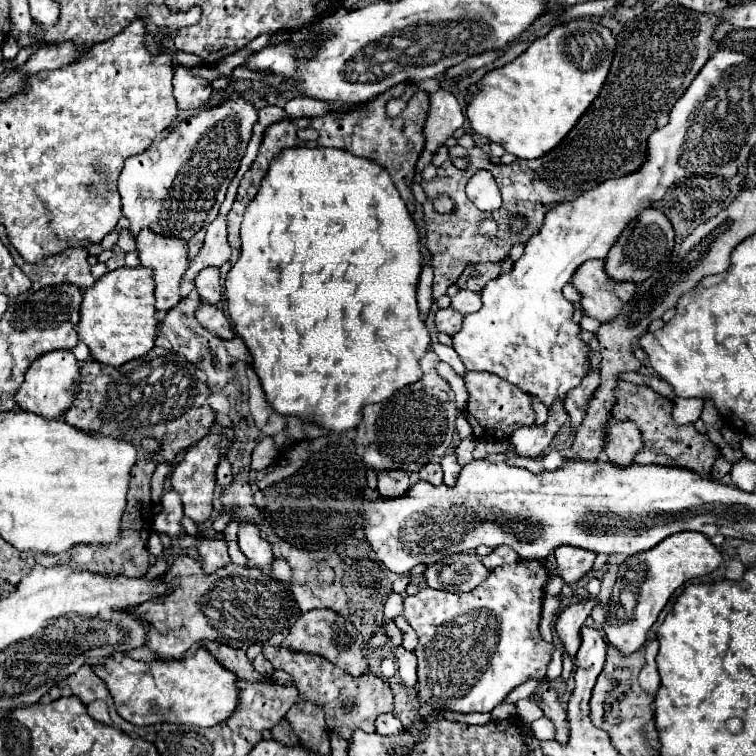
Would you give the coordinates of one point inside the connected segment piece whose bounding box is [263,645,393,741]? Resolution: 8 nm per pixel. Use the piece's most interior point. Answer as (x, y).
(350, 703)

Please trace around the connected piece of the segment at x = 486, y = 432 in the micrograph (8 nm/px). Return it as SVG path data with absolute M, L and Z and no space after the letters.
M465 373L465 387L469 393L467 405L465 405L465 419L473 427L473 437L477 439L509 439L509 435L523 425L535 423L535 409L523 391L517 391L511 383L505 383L497 375L485 375L485 373Z

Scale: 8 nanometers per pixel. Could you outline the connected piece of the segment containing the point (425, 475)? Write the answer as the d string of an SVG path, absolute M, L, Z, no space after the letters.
M427 463L425 467L419 469L419 479L427 481L431 485L441 485L443 483L443 471L439 463Z

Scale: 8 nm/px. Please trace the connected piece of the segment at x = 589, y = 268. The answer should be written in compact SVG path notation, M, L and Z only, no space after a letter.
M589 261L585 267L579 267L571 281L577 291L583 295L581 307L589 317L599 319L601 323L613 321L621 307L633 297L635 283L619 283L609 279L605 273L605 261Z

